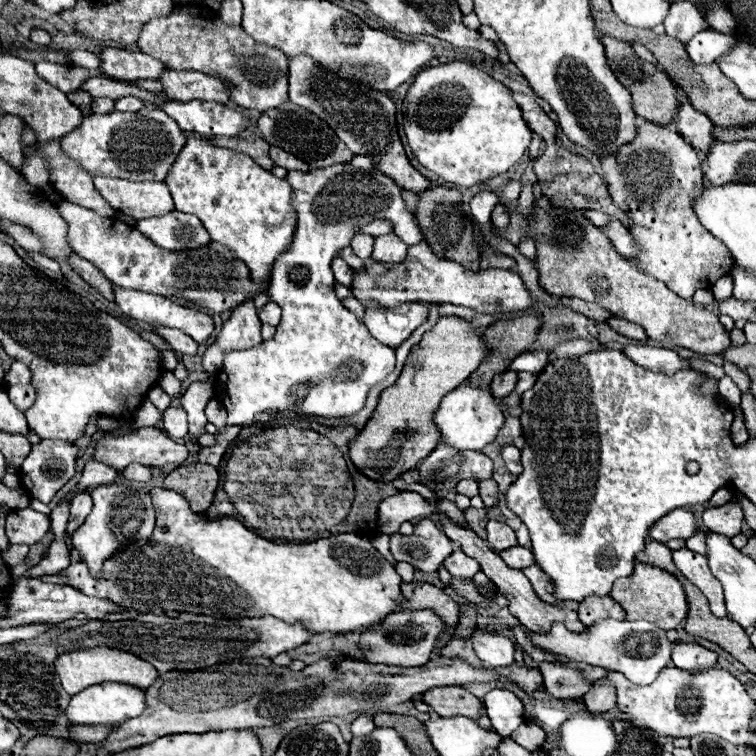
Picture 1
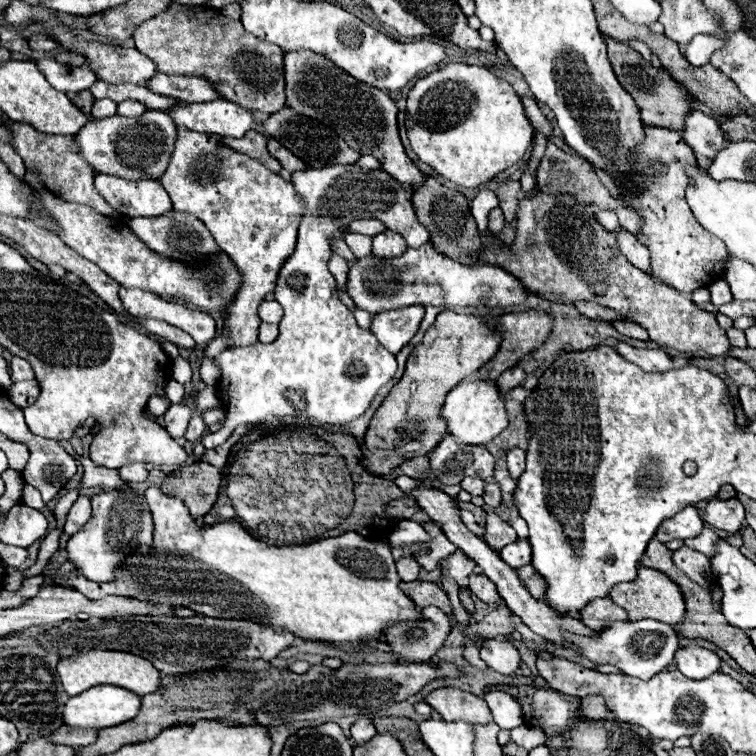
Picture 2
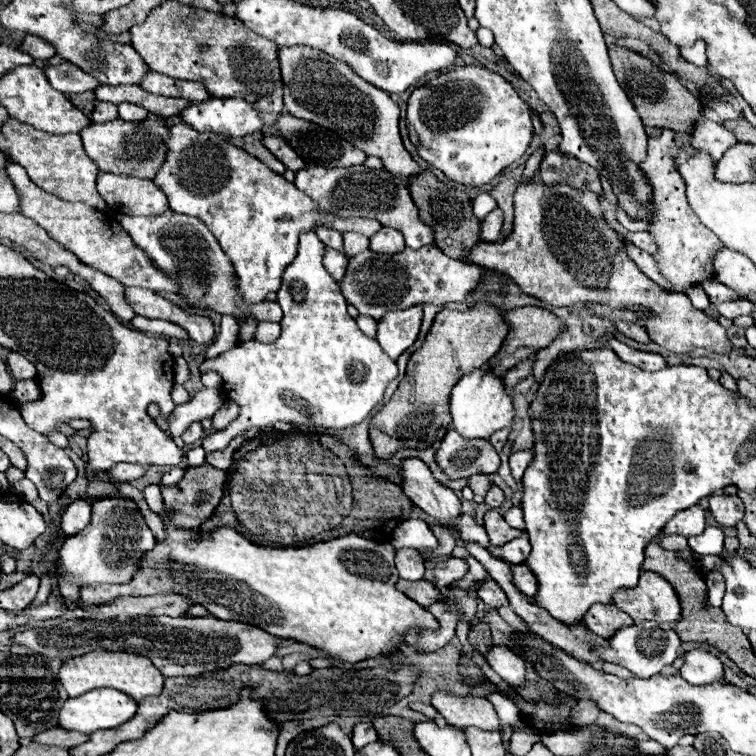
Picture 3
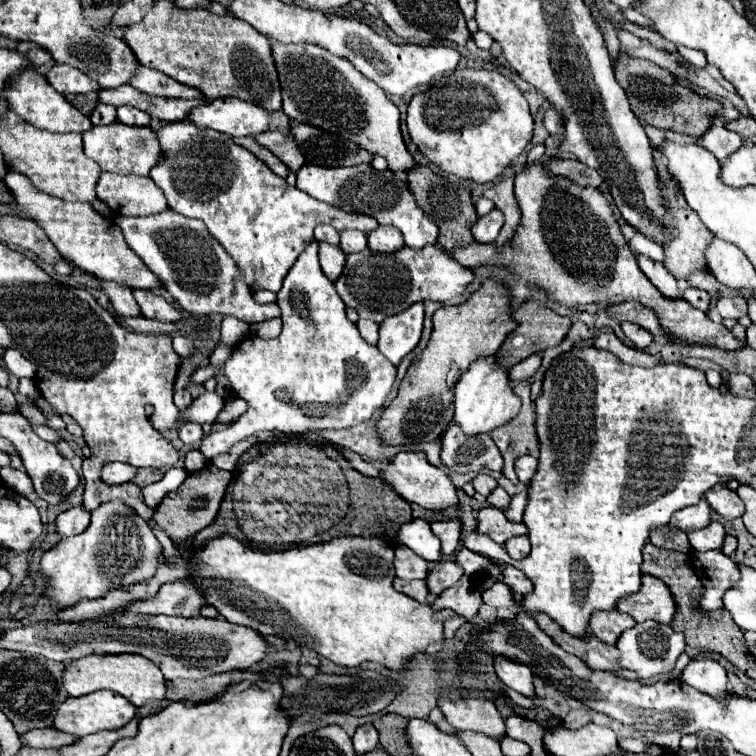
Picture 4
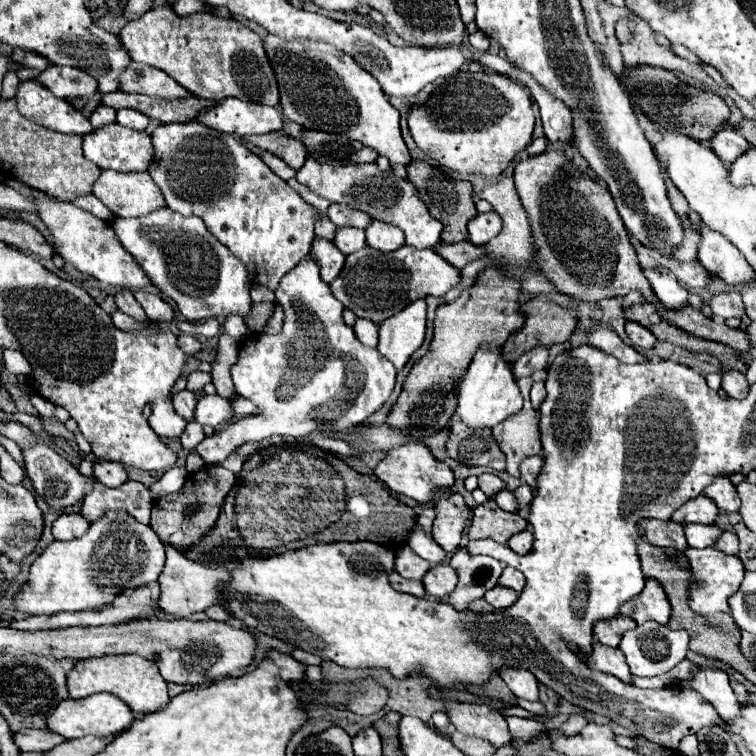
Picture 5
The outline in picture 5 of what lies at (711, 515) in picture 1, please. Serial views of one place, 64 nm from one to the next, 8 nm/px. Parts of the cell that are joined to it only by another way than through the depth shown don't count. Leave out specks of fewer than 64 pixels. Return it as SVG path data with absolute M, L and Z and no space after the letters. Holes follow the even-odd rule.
M714 476L712 484L704 488L704 494L712 500L716 500L716 506L724 512L738 512L740 510L740 498L736 494L736 486L728 476Z

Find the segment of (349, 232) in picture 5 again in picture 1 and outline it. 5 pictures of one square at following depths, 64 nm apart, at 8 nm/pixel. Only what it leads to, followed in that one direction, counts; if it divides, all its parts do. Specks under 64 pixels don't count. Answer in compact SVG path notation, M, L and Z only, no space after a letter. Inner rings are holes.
M356 234L350 242L352 250L356 256L360 256L362 260L372 256L372 246L374 246L374 238L372 236L364 236L364 234Z

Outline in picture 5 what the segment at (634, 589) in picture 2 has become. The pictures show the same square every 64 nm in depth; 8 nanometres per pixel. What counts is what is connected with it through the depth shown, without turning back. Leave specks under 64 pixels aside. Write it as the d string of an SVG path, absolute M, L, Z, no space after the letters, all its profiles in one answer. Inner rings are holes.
M646 578L644 590L638 596L632 596L628 602L624 602L620 614L634 618L638 624L644 624L646 620L666 624L670 618L670 604L660 584L654 578Z

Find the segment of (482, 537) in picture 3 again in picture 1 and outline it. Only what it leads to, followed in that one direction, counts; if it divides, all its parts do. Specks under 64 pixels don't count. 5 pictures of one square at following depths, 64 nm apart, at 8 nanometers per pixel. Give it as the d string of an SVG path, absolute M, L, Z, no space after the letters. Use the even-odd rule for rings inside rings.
M398 492L396 496L382 500L378 508L378 520L380 520L380 530L384 534L394 534L402 522L412 520L416 516L428 516L442 512L452 516L454 521L466 524L467 518L462 511L458 510L454 500L443 499L438 504L428 504L420 494L416 492Z

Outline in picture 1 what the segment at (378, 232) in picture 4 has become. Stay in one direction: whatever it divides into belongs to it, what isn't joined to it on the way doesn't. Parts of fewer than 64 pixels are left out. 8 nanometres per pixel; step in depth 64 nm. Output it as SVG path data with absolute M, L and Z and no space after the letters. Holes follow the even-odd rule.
M392 232L384 236L376 236L372 258L380 262L400 262L406 256L406 248L408 246Z

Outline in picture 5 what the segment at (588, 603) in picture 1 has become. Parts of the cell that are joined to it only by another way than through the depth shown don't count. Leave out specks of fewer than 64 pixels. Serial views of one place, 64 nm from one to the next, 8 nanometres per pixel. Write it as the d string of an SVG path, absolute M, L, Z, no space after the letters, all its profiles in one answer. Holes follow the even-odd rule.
M616 616L610 622L598 622L594 626L594 636L600 644L610 646L610 648L618 648L620 640L622 640L622 634L628 632L628 630L634 630L634 628L636 628L636 622L632 618Z

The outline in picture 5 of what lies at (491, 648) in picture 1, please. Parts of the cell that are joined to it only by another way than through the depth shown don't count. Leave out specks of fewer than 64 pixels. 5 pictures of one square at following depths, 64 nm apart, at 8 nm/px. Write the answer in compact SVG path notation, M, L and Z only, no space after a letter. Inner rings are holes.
M502 668L500 676L518 698L524 698L528 702L538 702L538 698L540 698L538 680L532 676L532 672L524 672L524 670L516 670L516 668L512 668L512 670Z

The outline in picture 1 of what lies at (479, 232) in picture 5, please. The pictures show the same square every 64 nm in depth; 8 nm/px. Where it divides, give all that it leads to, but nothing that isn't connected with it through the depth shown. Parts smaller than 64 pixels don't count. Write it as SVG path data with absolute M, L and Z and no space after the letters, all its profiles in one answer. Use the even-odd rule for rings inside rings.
M498 204L494 210L492 210L492 226L496 228L496 230L502 230L502 228L506 228L508 226L508 212L506 212L506 208L502 206L502 204Z

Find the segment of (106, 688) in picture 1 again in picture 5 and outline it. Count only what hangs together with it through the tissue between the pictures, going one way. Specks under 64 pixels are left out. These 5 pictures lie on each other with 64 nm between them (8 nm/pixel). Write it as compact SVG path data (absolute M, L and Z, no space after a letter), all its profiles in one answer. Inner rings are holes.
M96 694L96 696L88 696L88 698L80 698L80 700L62 700L54 712L48 716L46 724L50 732L60 734L66 740L74 740L74 738L82 738L82 736L98 736L98 738L106 738L112 734L118 734L122 730L126 730L134 720L132 710L116 696L112 694Z

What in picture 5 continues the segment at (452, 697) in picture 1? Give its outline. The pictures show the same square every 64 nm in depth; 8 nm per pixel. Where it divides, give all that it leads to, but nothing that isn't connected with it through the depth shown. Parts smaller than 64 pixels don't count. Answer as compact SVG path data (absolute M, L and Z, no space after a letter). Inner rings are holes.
M450 704L446 706L450 722L458 732L488 740L496 750L512 742L504 716L490 706L480 704Z

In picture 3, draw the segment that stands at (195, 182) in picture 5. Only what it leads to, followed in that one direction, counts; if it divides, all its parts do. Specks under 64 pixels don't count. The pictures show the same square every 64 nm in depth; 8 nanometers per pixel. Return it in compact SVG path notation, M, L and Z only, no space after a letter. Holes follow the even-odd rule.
M172 124L168 126L168 138L166 138L166 160L156 172L154 182L164 190L164 194L170 200L170 210L186 216L200 218L208 230L216 236L228 258L234 262L240 290L244 300L248 302L260 302L268 292L274 292L282 284L282 274L292 264L292 260L298 254L298 238L302 232L310 232L316 226L328 226L338 232L360 232L364 236L372 236L382 226L378 220L372 218L336 218L334 214L322 212L322 208L310 200L304 192L300 192L294 184L286 182L282 176L276 176L276 172L268 170L260 160L250 156L248 152L232 146L226 136L216 136L214 132L196 132L194 128L188 128L188 124Z

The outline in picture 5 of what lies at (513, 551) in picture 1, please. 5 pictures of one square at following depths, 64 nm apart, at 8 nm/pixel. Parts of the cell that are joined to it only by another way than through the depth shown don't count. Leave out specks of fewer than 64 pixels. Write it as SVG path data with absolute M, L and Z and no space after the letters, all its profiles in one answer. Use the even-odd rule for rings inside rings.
M524 530L524 532L518 532L516 536L512 536L506 546L512 548L516 554L526 554L532 548L532 542L534 542L532 532L530 530Z

